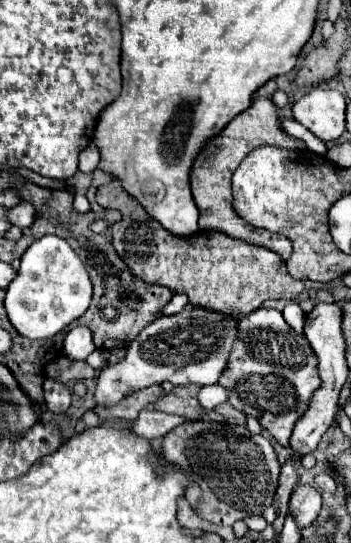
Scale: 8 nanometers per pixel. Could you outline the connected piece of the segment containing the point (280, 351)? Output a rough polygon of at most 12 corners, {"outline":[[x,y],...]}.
{"outline":[[282,312],[240,320],[218,384],[288,448],[320,386]]}

